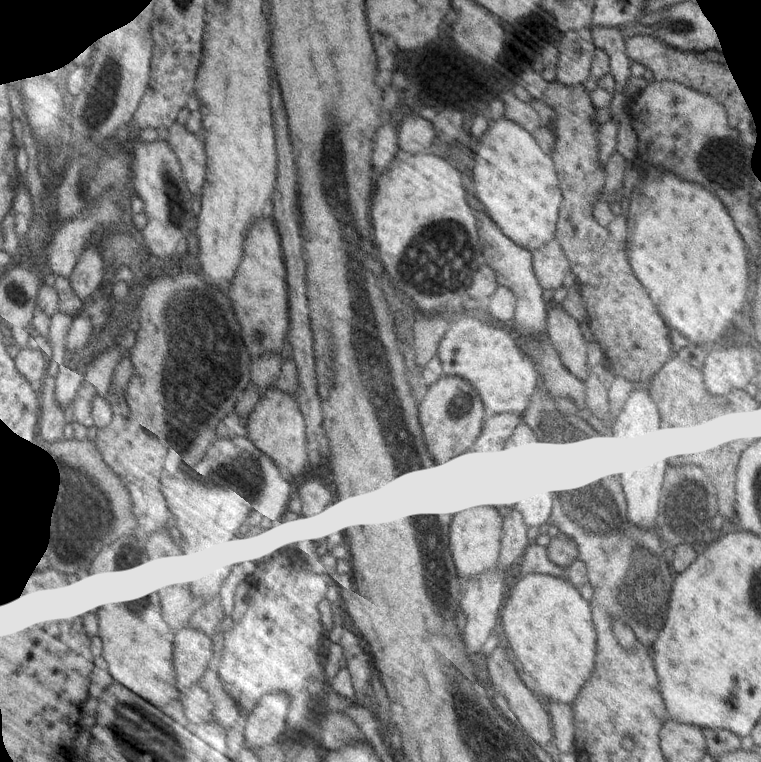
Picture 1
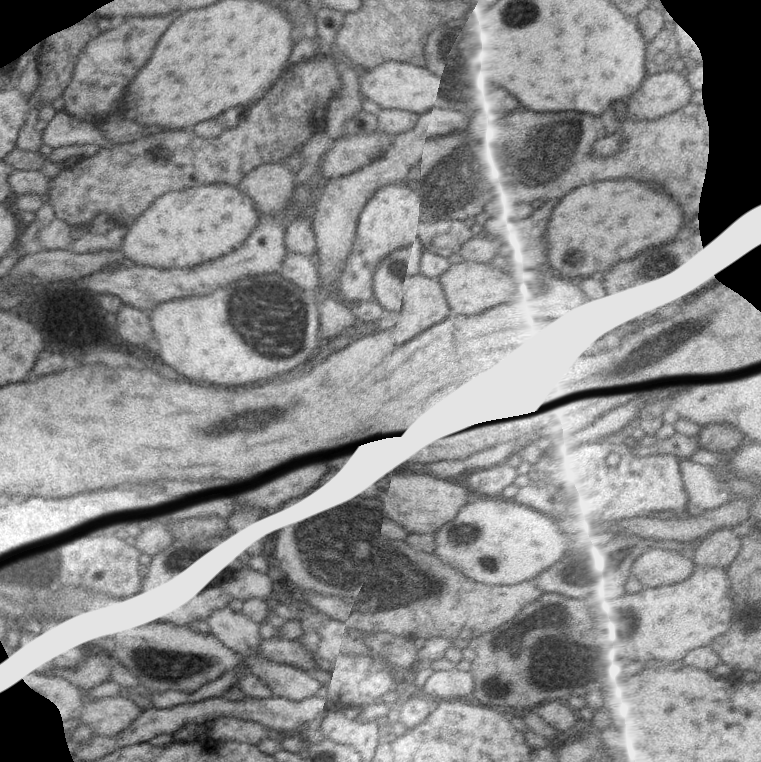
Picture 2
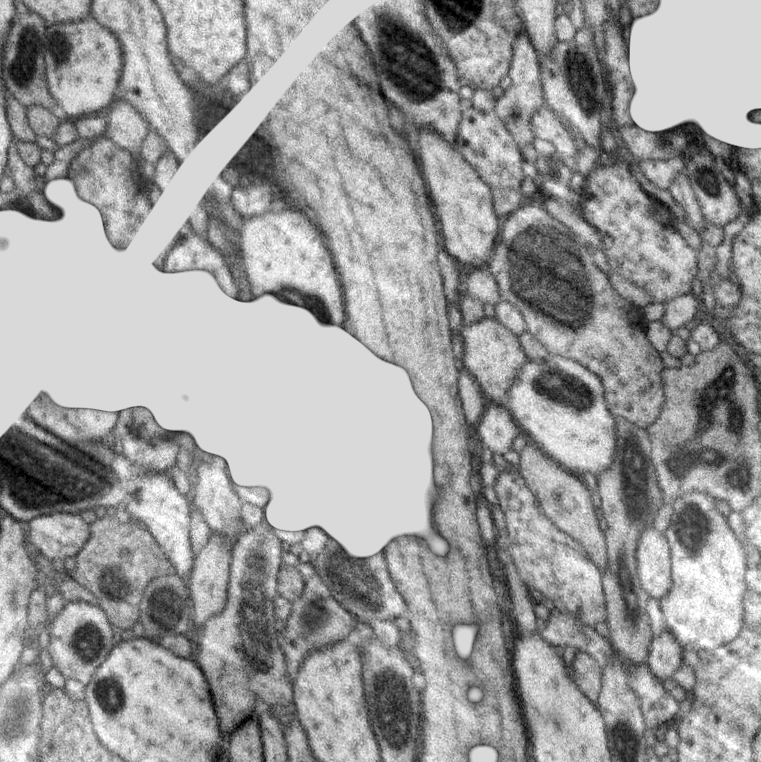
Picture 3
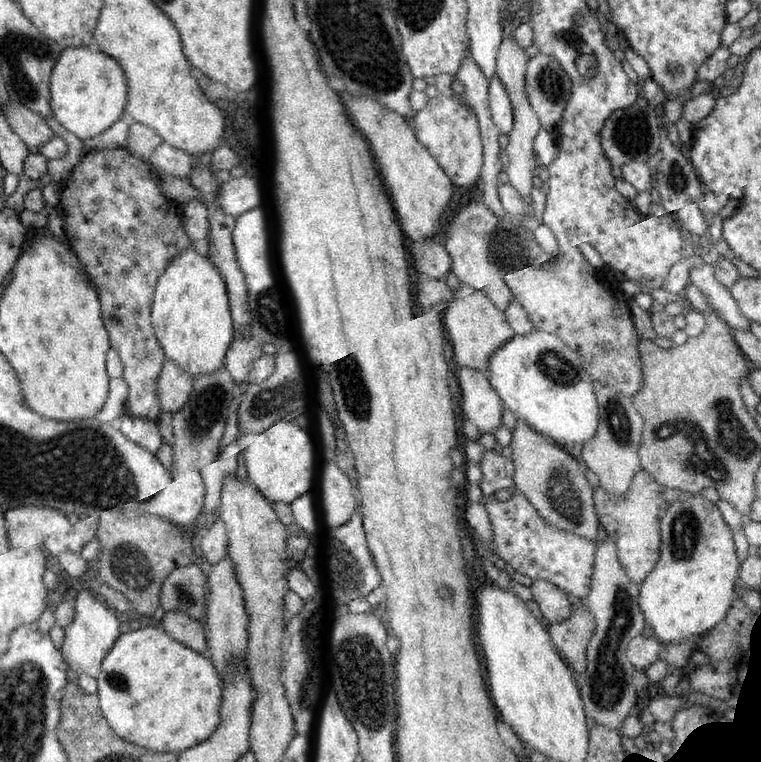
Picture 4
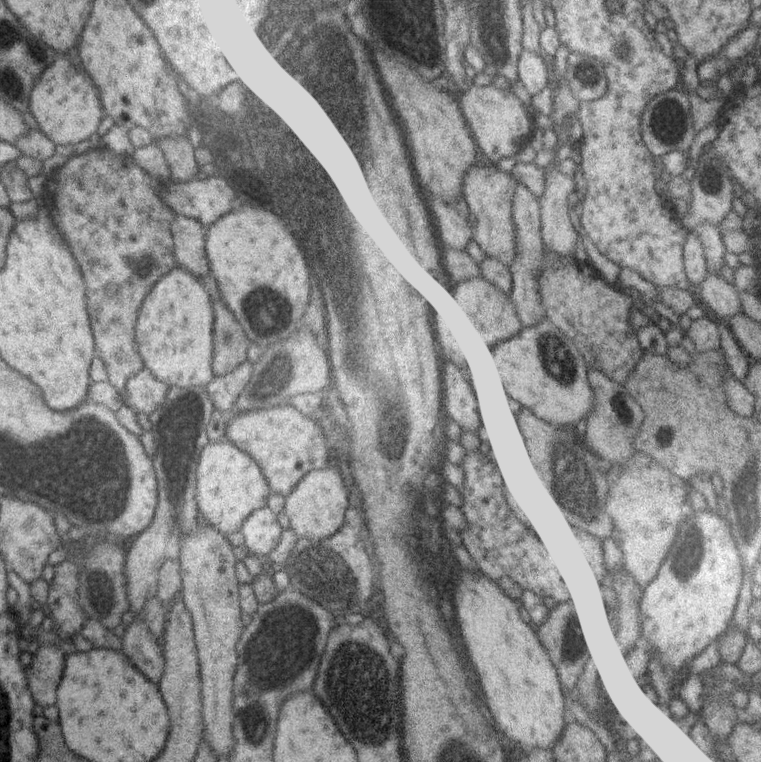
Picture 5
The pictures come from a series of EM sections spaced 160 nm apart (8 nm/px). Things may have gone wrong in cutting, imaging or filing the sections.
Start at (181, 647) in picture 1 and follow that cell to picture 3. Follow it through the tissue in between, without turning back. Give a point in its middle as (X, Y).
(653, 554)

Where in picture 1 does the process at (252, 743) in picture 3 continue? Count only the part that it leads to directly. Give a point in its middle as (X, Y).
(682, 746)

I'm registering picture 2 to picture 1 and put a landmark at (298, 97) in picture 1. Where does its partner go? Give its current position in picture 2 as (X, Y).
(103, 463)

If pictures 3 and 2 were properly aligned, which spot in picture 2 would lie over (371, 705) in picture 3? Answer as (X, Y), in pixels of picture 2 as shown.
(638, 245)

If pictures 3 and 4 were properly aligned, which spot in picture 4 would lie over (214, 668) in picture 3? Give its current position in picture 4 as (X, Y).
(235, 656)

